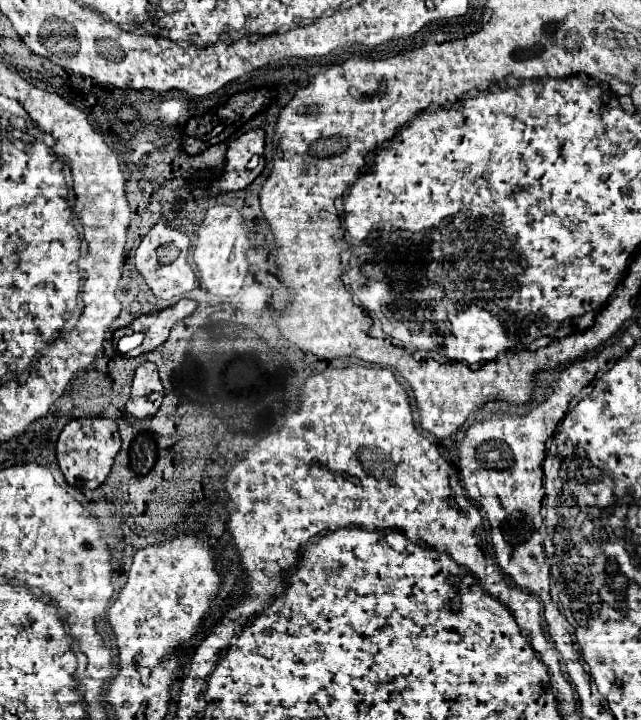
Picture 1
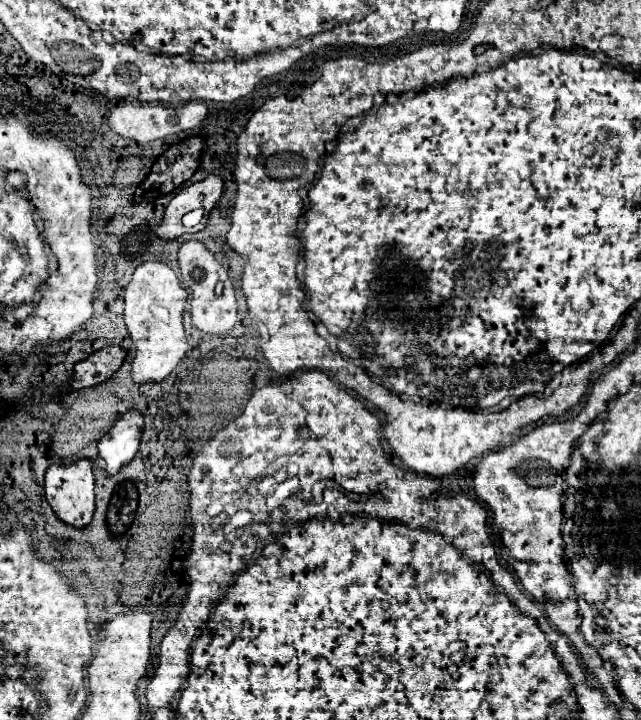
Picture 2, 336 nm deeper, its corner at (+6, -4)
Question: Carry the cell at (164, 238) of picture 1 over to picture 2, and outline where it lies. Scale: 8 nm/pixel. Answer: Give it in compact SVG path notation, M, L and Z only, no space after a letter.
M146 260L134 270L124 300L126 300L124 320L136 344L136 356L132 360L134 382L142 384L142 382L158 382L168 378L188 350L184 326L182 326L182 312L188 300L188 292L182 288L178 276L168 264L160 260Z

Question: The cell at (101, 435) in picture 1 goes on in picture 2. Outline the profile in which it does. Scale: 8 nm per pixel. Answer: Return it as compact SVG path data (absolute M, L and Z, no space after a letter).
M80 458L76 462L60 460L60 462L50 464L46 470L46 482L44 482L46 500L56 512L56 516L62 522L72 524L74 528L84 528L86 524L90 524L92 514L94 514L94 486L96 486L94 464L96 462L90 458Z

